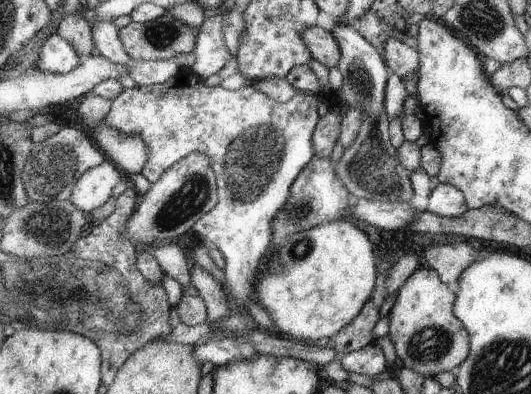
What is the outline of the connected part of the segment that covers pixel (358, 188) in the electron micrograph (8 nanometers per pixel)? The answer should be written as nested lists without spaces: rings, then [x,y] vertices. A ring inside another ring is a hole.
[[[335,23],[329,33],[333,35],[341,53],[337,69],[343,75],[343,85],[337,95],[347,101],[349,107],[361,107],[365,115],[357,137],[351,141],[349,147],[343,149],[341,157],[333,163],[333,171],[343,183],[343,187],[349,191],[349,195],[355,199],[367,199],[377,203],[409,203],[415,193],[411,189],[409,171],[401,165],[397,151],[389,141],[389,119],[383,105],[389,67],[383,61],[381,53],[373,45],[369,45],[367,39],[363,39],[363,35],[353,29],[353,25]]]

